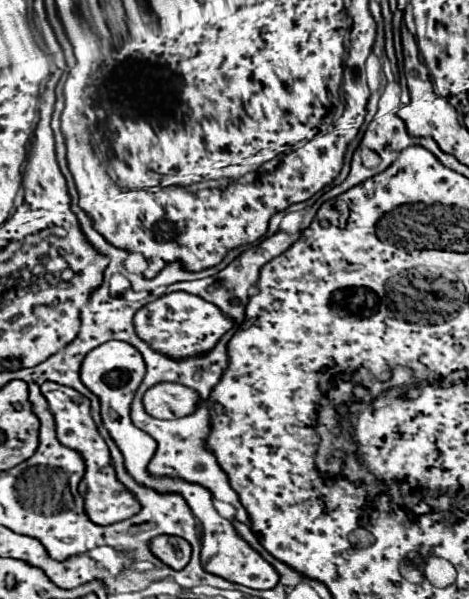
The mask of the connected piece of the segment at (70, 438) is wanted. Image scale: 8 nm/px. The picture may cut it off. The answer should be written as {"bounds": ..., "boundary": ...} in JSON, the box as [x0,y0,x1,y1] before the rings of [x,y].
{"bounds":[41,381,141,527],"boundary":[[[51,381],[41,385],[41,393],[53,411],[59,443],[63,447],[77,451],[85,459],[85,475],[81,479],[79,493],[85,499],[85,513],[89,515],[89,519],[93,519],[93,523],[105,527],[109,523],[119,523],[119,521],[133,517],[141,507],[139,507],[137,499],[115,477],[107,443],[99,435],[99,431],[91,419],[91,413],[89,413],[89,399],[85,399],[81,393],[77,393],[71,387],[63,387],[63,385],[57,385]]]}

